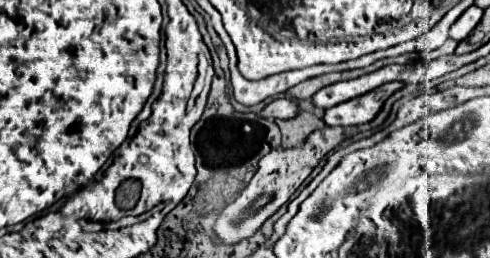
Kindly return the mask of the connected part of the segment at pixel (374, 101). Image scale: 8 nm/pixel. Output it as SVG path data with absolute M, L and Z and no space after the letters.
M389 82L385 86L379 86L377 90L361 96L361 98L353 98L345 104L337 104L329 110L325 110L325 116L323 116L323 122L327 126L359 126L359 124L367 124L371 122L383 102L397 90L403 88L403 82Z

